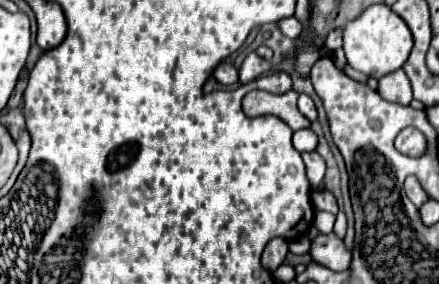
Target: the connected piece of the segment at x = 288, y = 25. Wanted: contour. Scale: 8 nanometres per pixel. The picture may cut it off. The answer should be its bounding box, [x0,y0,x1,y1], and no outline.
[276,17,302,39]

